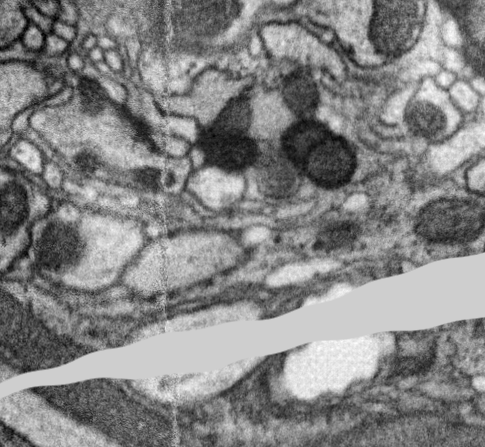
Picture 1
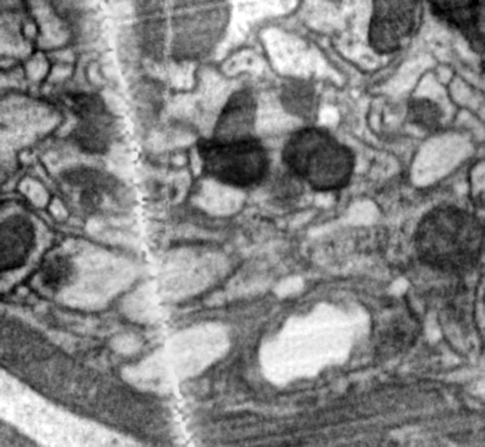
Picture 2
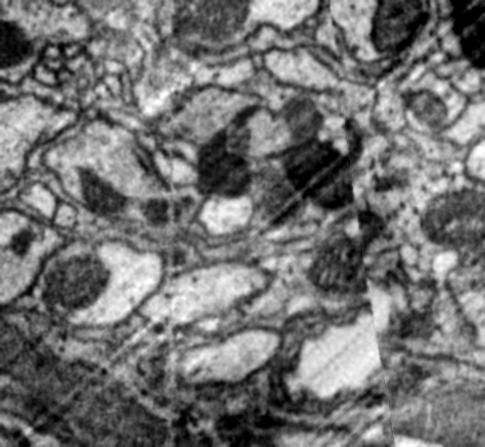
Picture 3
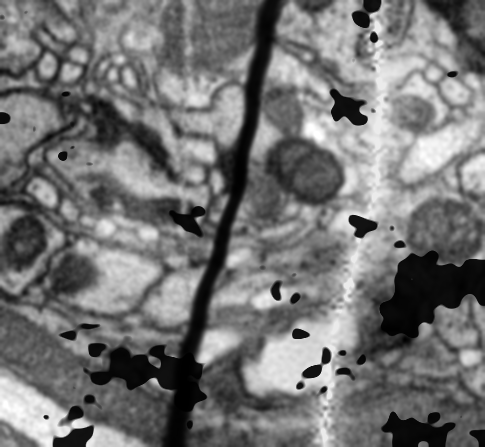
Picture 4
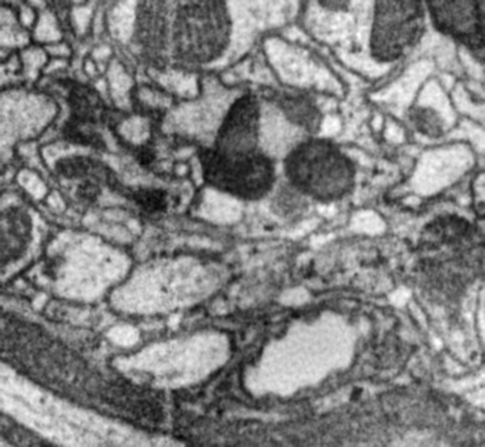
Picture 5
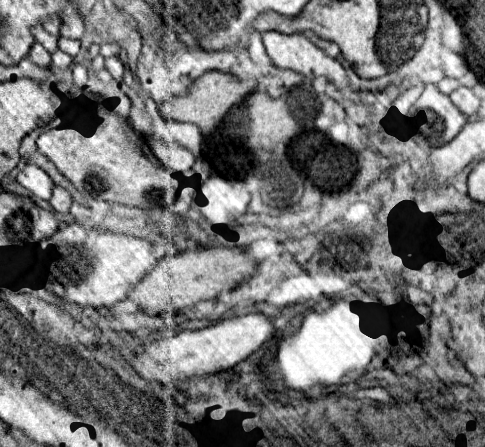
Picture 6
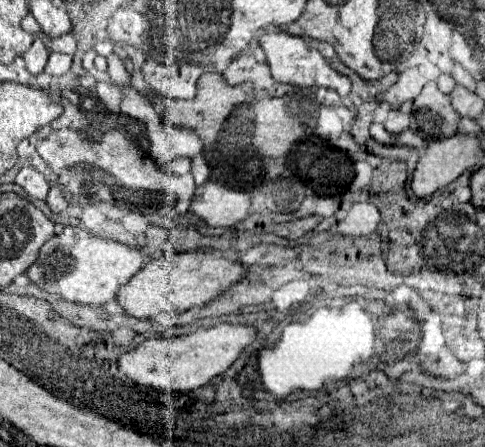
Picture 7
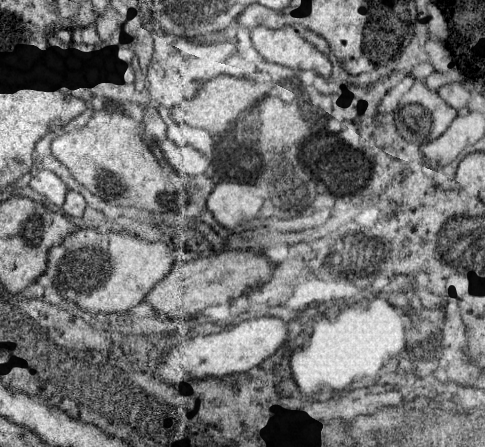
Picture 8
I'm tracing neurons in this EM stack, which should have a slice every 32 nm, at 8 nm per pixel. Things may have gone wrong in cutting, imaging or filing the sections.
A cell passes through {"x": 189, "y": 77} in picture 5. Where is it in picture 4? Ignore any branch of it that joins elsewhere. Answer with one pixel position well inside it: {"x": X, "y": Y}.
{"x": 195, "y": 91}

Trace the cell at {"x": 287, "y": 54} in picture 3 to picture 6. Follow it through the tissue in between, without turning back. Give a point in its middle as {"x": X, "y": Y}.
{"x": 296, "y": 52}

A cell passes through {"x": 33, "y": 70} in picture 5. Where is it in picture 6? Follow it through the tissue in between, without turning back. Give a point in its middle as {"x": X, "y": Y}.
{"x": 38, "y": 55}

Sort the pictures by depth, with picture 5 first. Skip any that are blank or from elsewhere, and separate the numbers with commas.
5, 2, 7, 4, 1, 6, 8, 3

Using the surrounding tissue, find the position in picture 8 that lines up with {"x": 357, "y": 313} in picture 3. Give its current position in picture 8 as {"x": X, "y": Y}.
{"x": 368, "y": 301}

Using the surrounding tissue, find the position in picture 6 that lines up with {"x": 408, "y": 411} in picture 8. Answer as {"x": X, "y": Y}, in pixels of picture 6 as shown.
{"x": 396, "y": 406}

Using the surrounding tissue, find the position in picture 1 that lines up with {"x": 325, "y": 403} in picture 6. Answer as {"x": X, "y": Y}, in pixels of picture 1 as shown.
{"x": 329, "y": 415}

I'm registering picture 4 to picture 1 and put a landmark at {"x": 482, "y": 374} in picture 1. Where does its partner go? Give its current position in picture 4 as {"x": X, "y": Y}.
{"x": 469, "y": 346}

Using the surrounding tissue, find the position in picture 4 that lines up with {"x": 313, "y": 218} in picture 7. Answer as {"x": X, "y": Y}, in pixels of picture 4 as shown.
{"x": 295, "y": 224}

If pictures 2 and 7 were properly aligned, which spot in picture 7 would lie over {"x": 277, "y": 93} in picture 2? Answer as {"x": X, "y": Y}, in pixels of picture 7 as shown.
{"x": 279, "y": 101}

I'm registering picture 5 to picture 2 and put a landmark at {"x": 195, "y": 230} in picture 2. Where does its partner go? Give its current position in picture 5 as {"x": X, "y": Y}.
{"x": 197, "y": 238}

